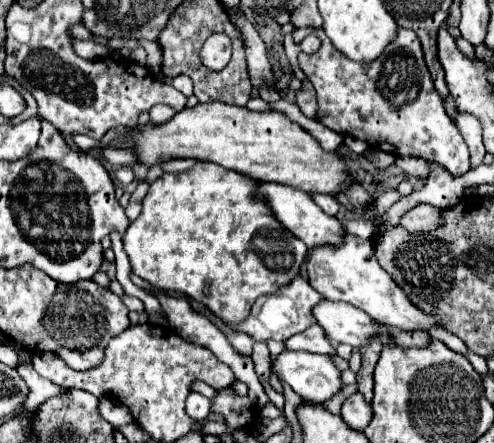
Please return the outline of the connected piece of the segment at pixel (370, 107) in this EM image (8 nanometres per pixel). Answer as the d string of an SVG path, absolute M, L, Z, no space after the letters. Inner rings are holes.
M298 28L294 32L294 42L300 44L308 34L316 34L322 40L322 46L316 54L300 52L298 64L314 84L318 96L318 122L338 134L354 136L372 148L394 156L436 160L452 176L464 176L470 170L468 148L456 124L446 114L438 92L434 92L416 32L398 28L396 38L370 64L358 64L346 58L334 48L328 36L324 36L322 28Z

